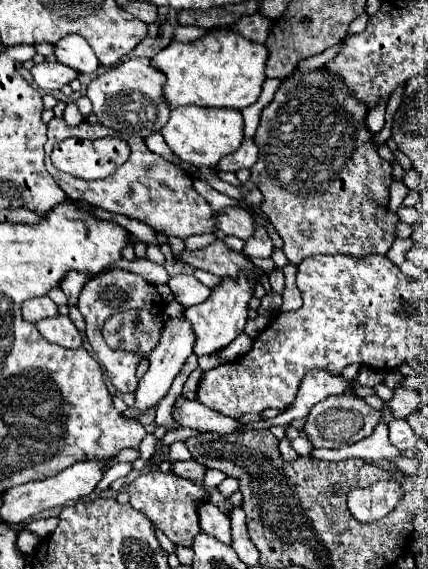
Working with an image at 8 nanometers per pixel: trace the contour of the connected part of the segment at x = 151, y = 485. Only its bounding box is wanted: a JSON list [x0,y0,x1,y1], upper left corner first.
[126,470,208,546]

